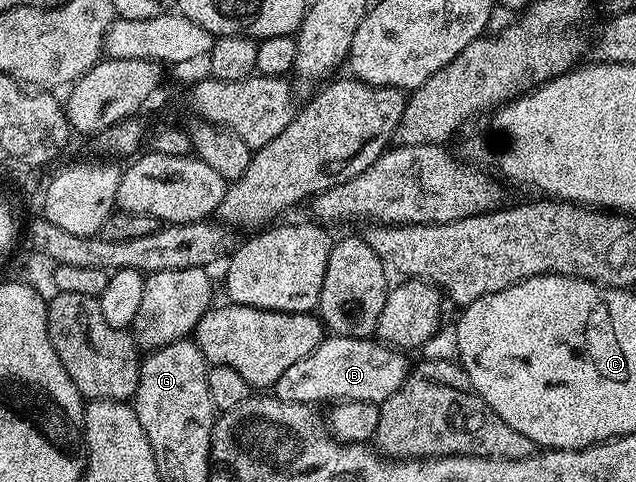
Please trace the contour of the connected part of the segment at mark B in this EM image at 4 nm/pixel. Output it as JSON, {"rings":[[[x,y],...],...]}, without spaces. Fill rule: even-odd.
{"rings":[[[327,335],[308,354],[308,358],[300,358],[293,366],[284,370],[275,382],[272,392],[279,400],[319,406],[325,400],[341,402],[343,400],[359,400],[369,404],[381,405],[400,386],[404,386],[406,377],[410,375],[411,361],[406,361],[407,353],[389,344],[383,344],[374,338],[361,336]]]}

